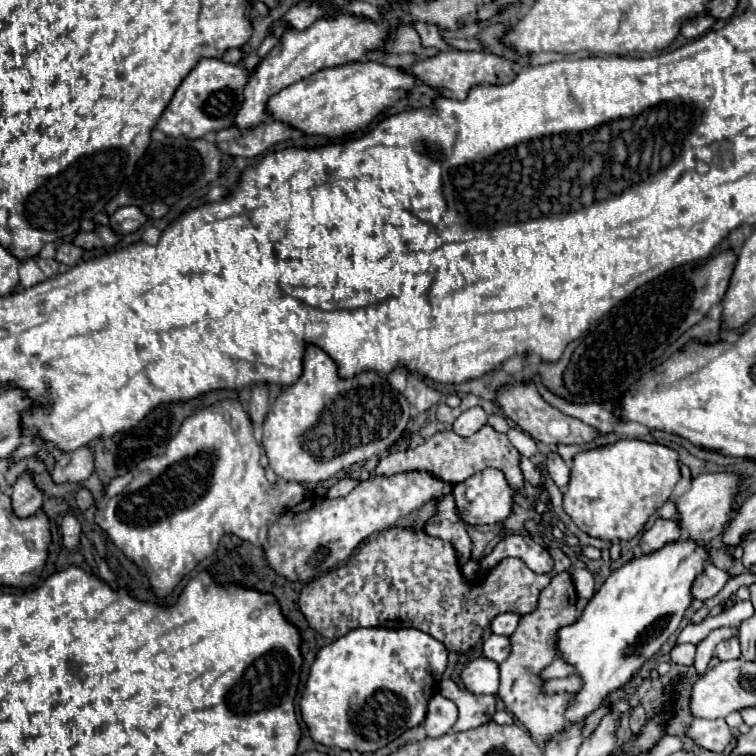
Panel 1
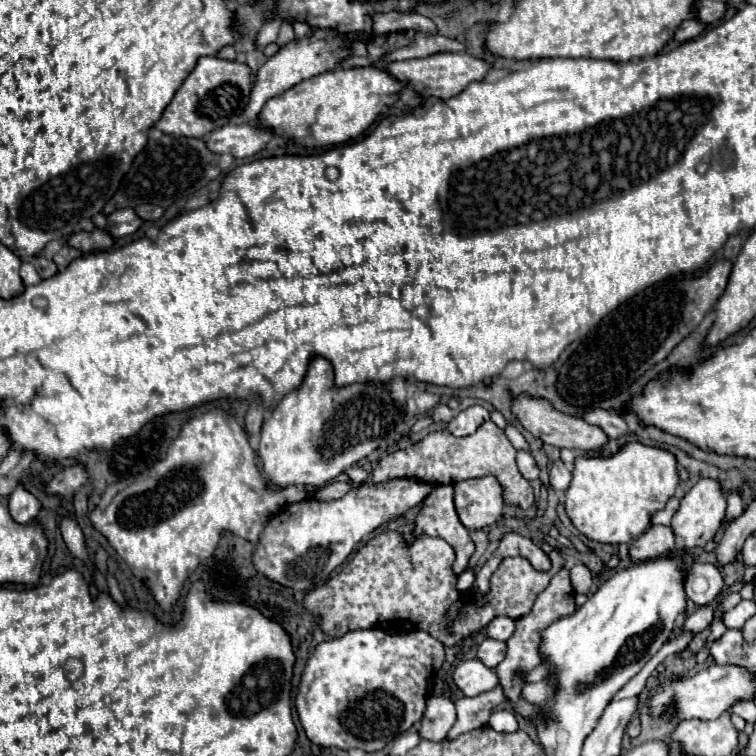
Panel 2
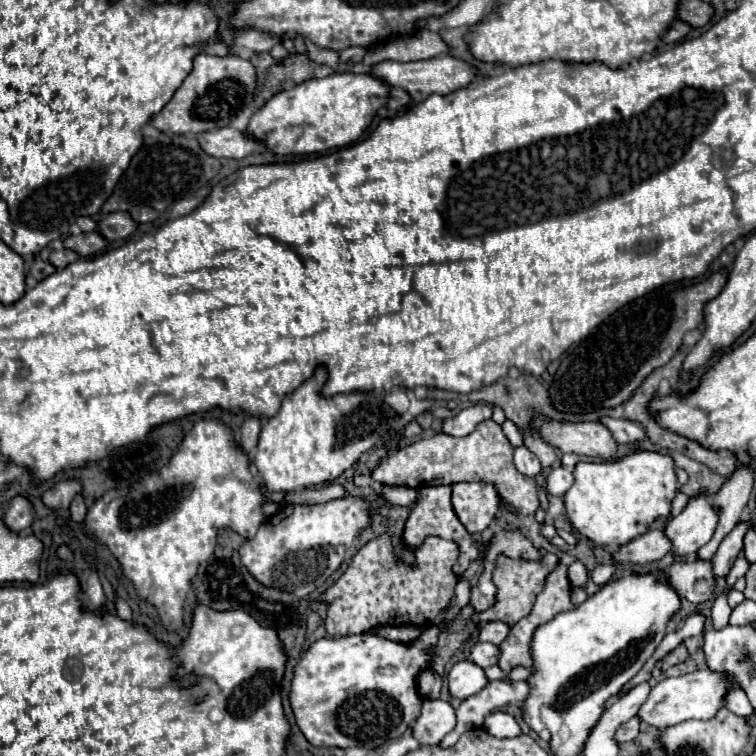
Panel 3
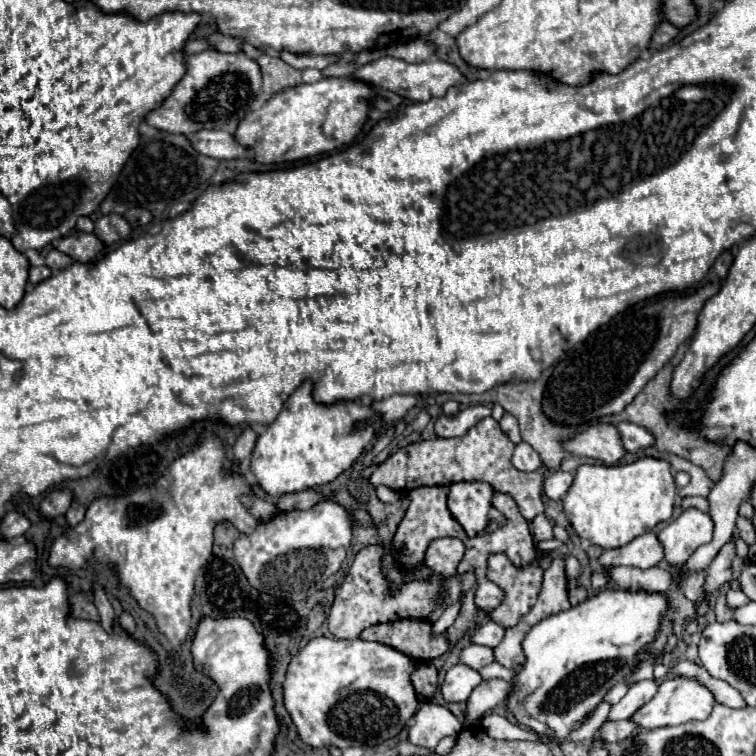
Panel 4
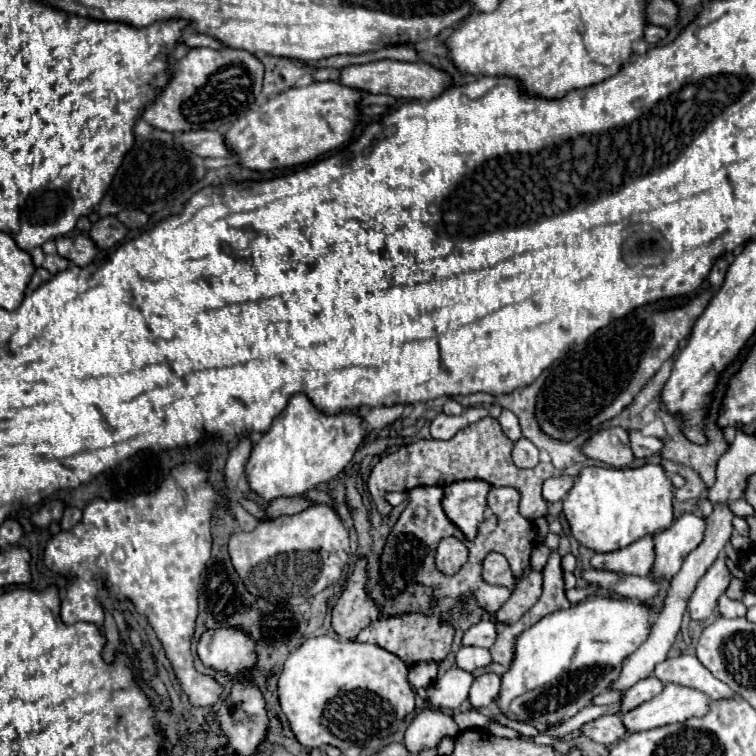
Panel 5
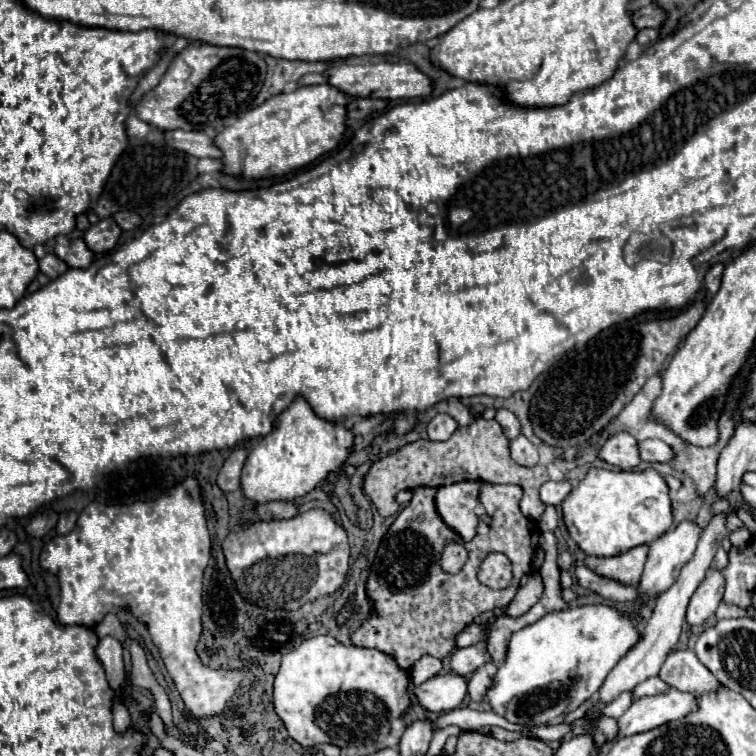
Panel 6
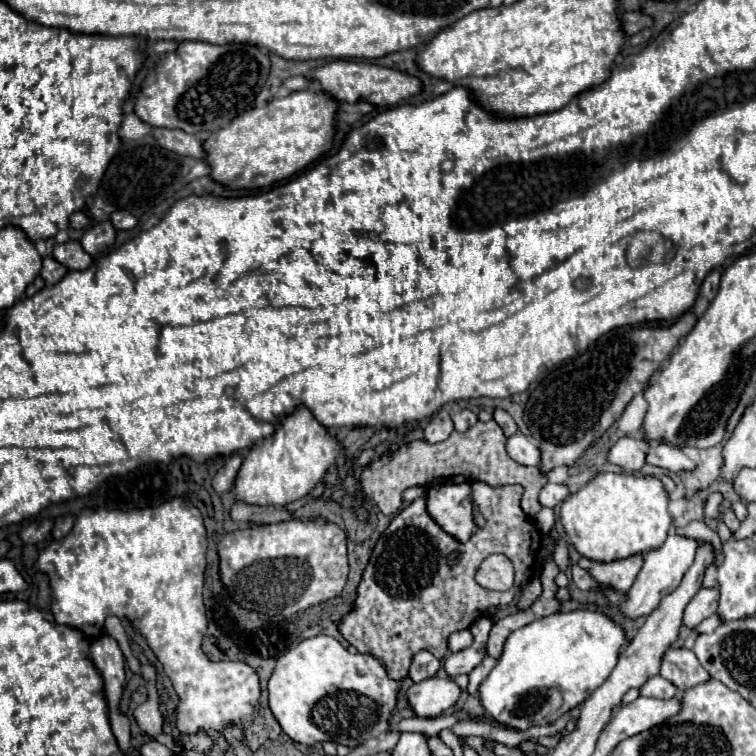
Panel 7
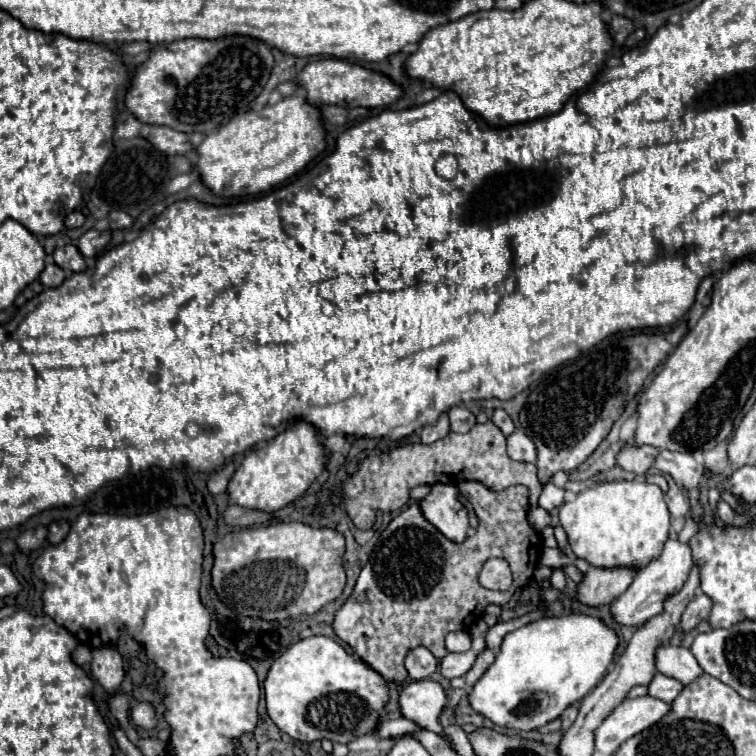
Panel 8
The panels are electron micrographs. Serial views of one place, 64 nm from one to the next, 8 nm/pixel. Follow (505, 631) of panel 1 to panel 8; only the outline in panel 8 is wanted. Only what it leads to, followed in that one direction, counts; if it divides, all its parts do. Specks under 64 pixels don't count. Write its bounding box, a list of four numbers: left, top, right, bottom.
[446,630,472,652]

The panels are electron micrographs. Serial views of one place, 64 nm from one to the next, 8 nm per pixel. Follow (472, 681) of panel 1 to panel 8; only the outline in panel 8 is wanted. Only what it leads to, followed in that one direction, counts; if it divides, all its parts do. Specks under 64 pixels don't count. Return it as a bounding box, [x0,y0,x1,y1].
[398,680,448,732]

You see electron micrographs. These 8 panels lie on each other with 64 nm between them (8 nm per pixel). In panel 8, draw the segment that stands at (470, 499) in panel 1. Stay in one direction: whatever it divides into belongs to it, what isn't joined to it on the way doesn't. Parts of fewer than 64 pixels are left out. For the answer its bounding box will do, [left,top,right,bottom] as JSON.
[420,484,468,542]

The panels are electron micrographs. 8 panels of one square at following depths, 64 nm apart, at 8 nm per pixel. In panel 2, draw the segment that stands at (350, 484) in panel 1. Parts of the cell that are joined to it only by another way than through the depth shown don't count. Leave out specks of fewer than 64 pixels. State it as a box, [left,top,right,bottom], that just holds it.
[308,482,350,502]

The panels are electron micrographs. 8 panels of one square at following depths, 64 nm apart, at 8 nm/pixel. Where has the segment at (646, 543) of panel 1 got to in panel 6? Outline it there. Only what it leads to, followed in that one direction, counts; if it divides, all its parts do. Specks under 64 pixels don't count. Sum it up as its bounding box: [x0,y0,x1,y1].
[584,546,648,584]

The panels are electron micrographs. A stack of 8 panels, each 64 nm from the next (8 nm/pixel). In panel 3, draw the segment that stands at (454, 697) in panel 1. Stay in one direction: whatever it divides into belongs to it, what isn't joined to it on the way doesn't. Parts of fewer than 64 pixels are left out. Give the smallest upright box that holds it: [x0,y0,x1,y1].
[440,680,528,748]

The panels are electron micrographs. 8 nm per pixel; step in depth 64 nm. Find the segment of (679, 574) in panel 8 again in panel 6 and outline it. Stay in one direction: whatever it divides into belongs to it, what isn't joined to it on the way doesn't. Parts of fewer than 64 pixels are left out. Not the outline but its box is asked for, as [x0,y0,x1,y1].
[636,522,700,606]

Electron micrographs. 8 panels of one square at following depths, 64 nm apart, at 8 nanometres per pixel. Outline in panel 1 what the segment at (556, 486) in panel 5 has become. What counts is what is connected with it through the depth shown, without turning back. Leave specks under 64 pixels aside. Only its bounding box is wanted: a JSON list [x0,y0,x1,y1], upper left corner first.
[546,454,570,488]

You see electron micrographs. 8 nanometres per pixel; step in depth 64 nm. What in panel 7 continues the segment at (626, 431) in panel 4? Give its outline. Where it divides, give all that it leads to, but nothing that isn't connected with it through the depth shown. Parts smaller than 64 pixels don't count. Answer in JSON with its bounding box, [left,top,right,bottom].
[646,444,696,474]

